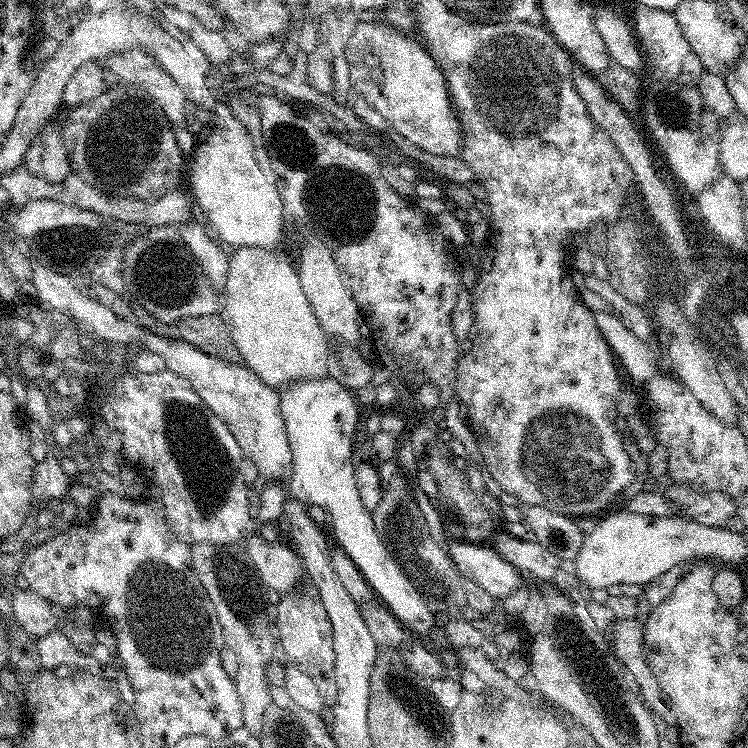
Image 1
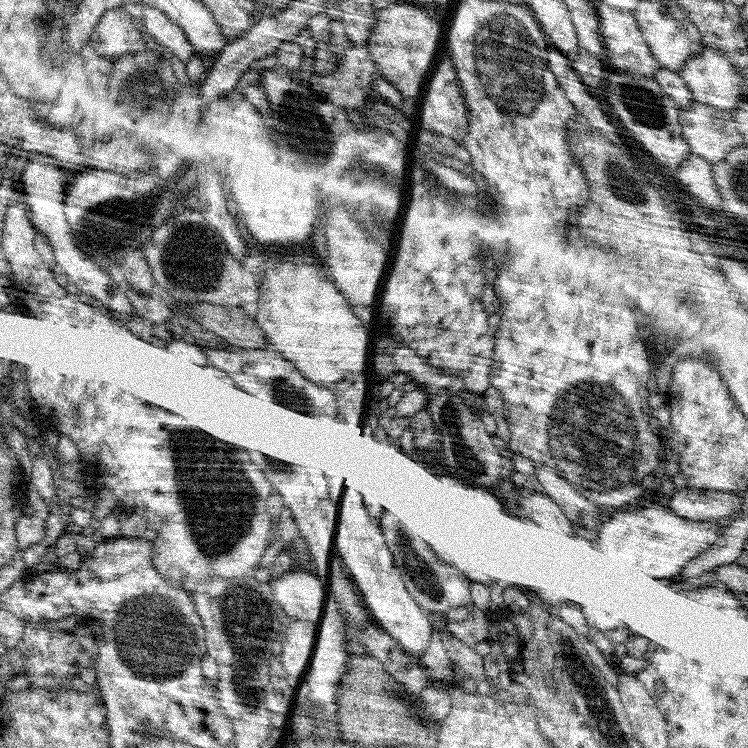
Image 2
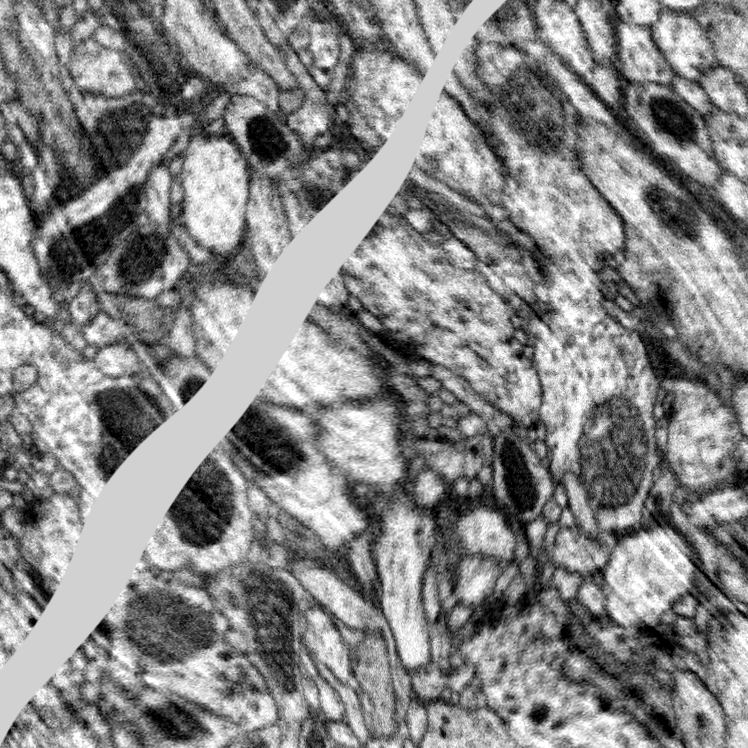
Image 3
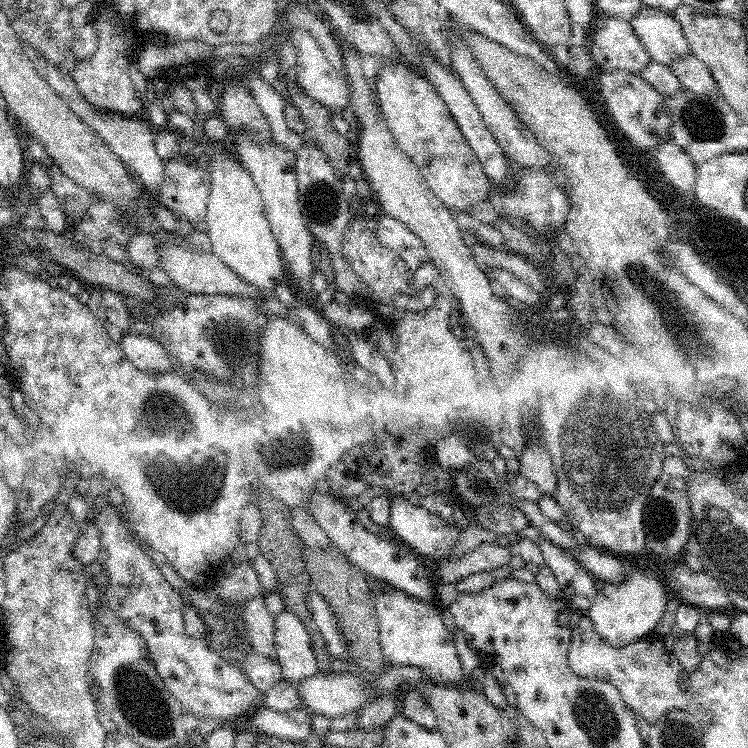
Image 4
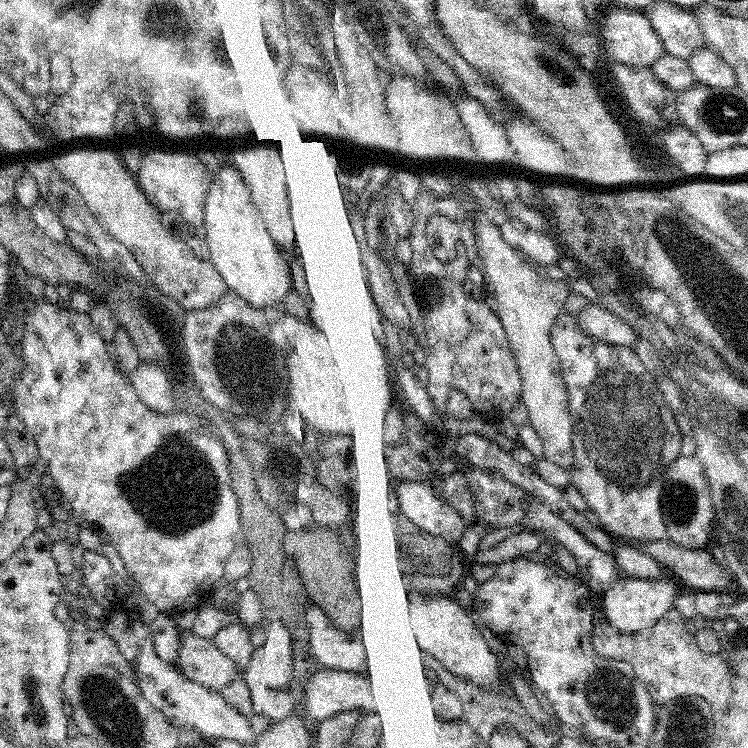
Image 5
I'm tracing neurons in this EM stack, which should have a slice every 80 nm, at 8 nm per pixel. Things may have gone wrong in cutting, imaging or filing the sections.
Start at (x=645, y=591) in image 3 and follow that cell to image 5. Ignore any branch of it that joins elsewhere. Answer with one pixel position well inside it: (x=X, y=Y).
(x=630, y=606)

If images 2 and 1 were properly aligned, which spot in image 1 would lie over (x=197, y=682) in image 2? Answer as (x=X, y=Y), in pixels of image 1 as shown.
(x=214, y=671)

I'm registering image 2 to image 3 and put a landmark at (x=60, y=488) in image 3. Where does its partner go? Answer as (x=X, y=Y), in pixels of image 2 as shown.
(x=126, y=537)

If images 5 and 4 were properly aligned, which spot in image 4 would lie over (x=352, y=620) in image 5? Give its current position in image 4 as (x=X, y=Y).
(x=367, y=624)

